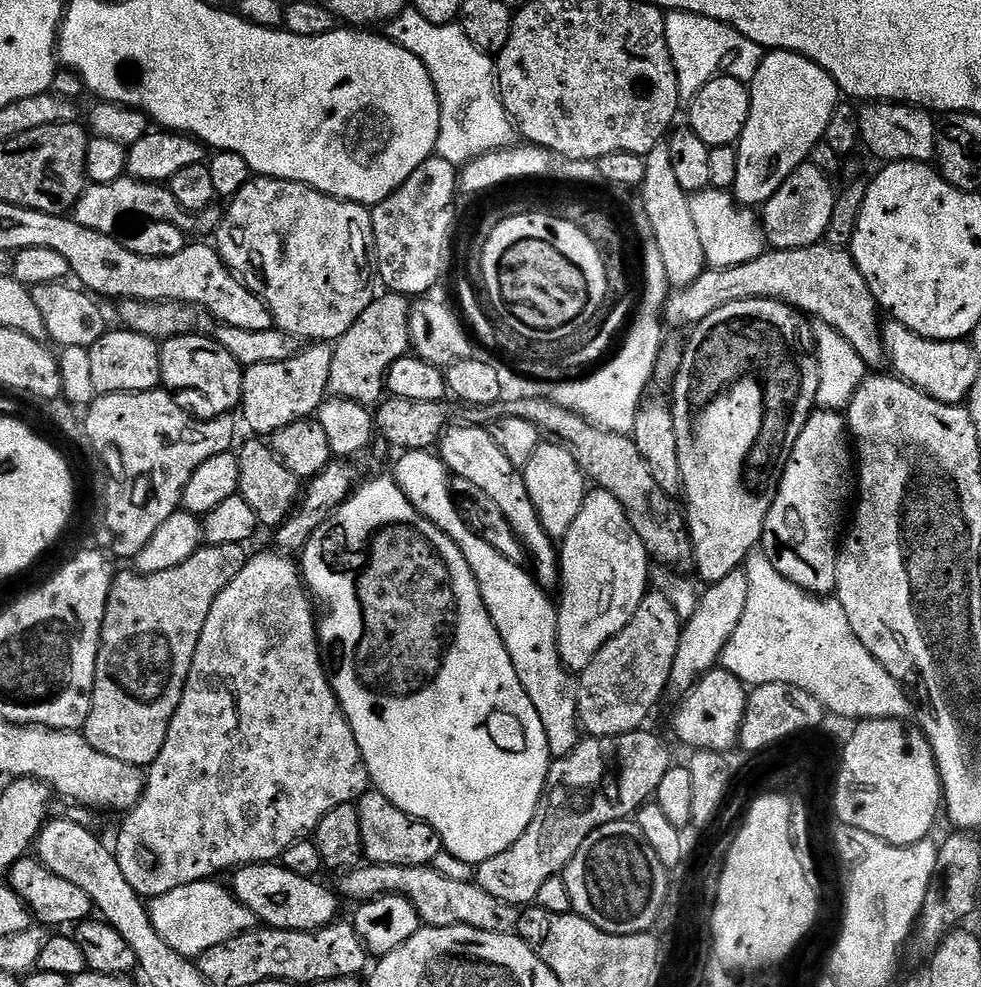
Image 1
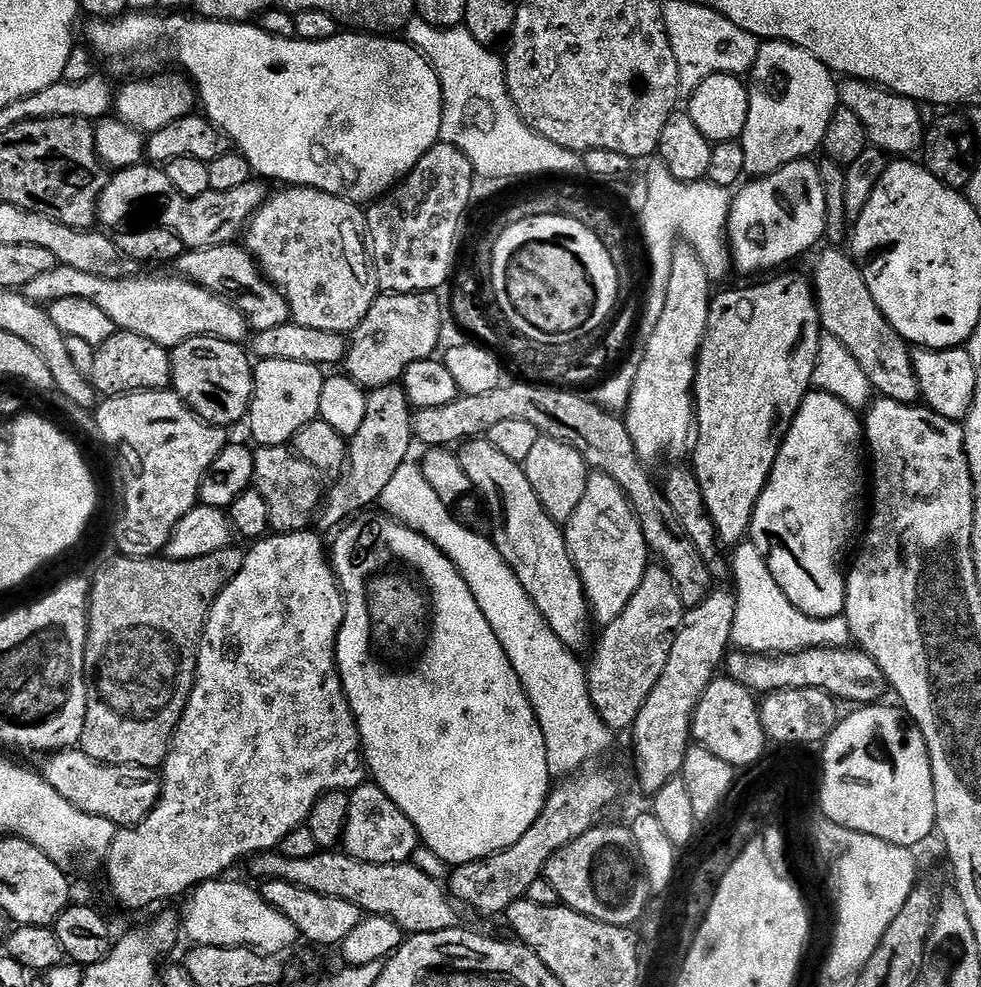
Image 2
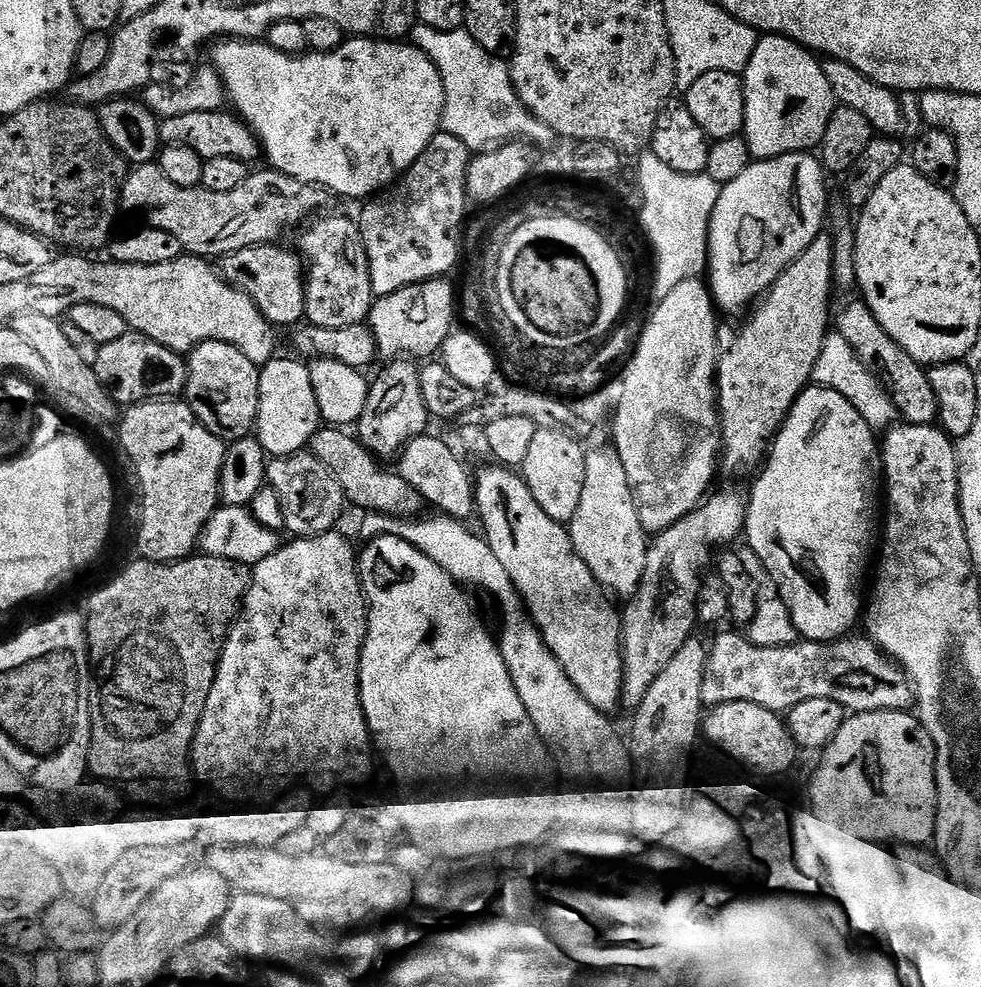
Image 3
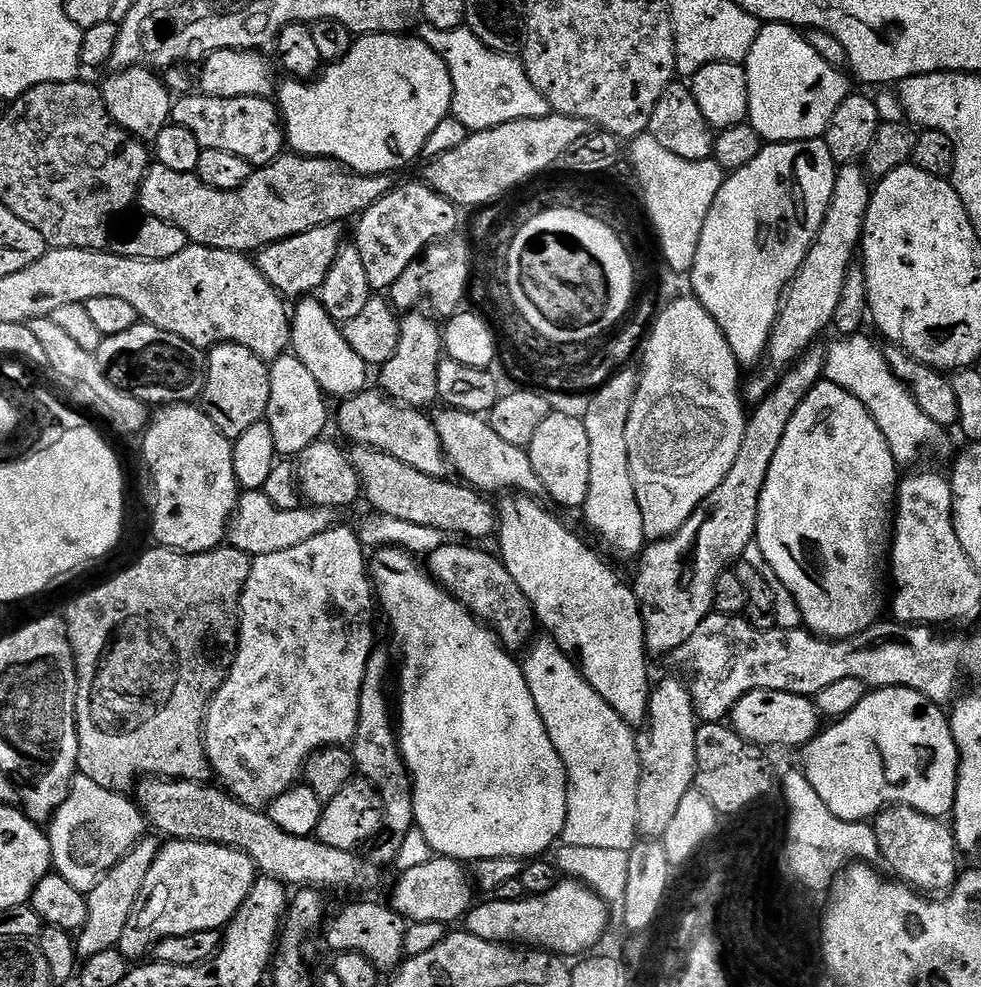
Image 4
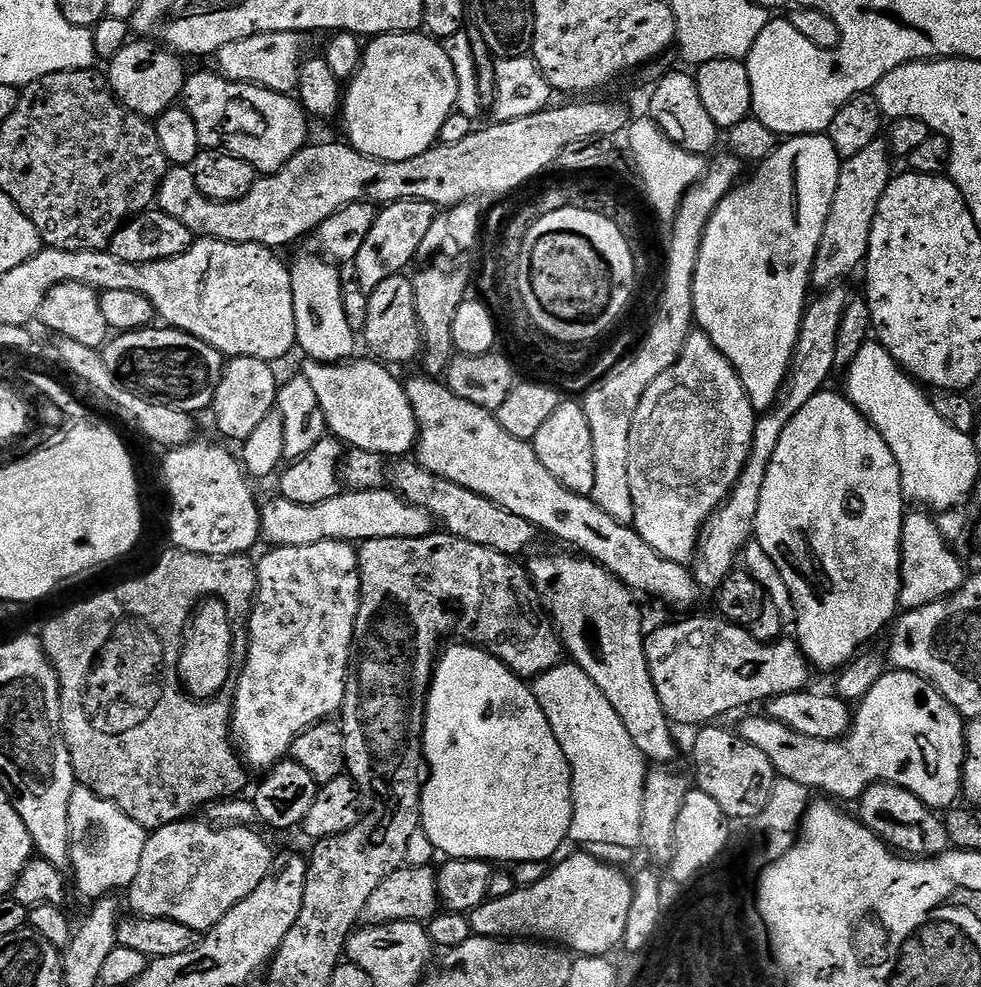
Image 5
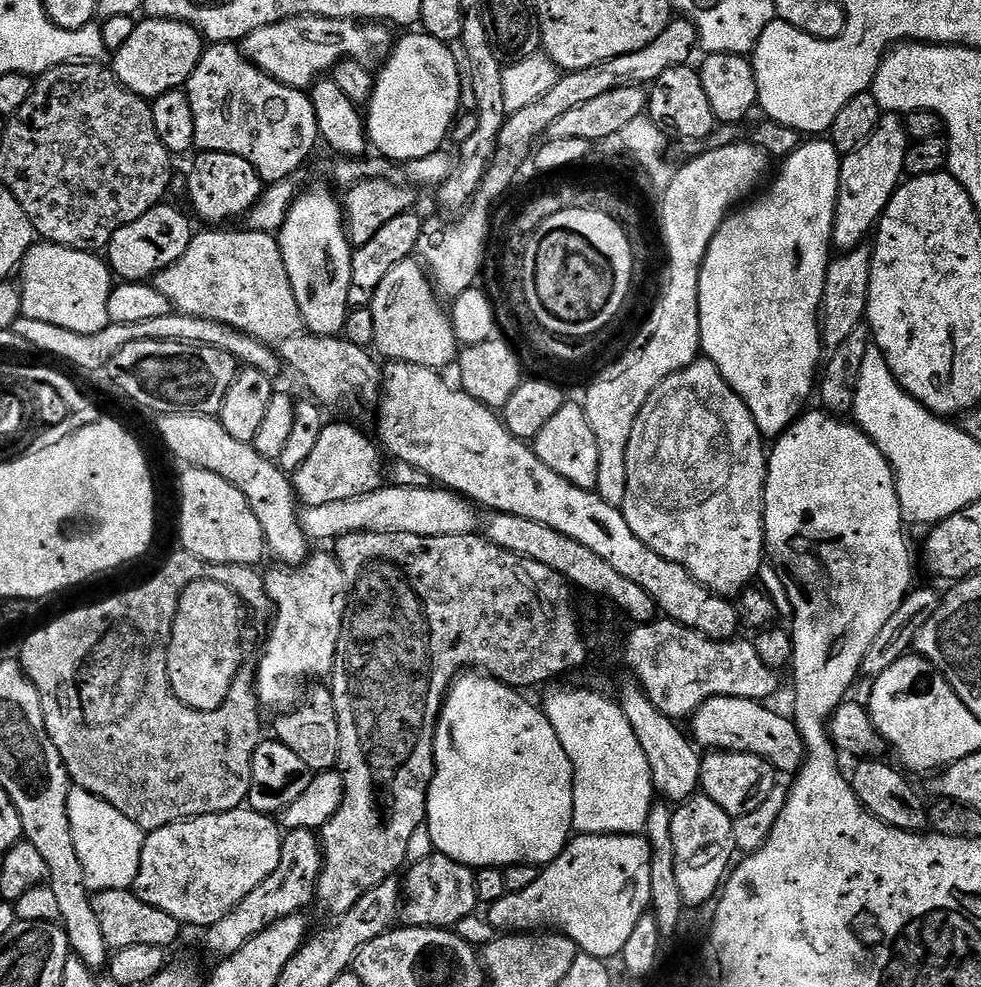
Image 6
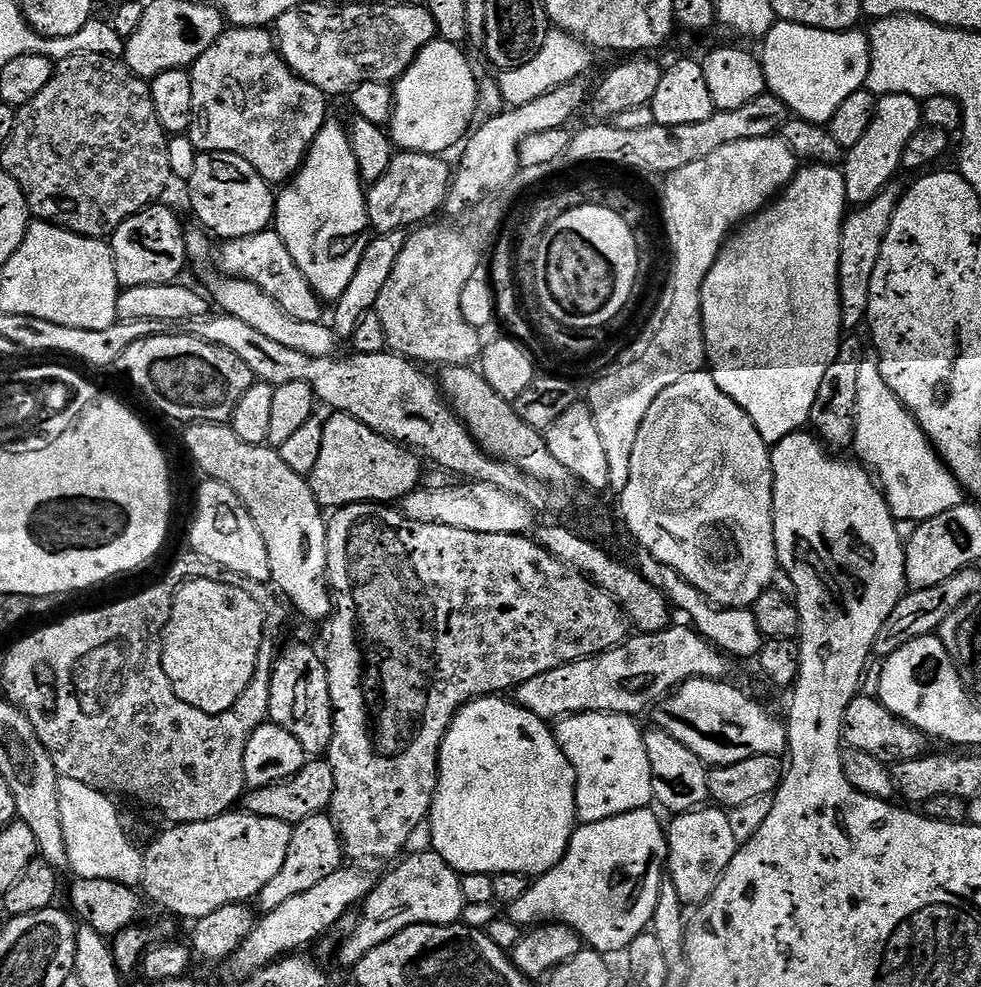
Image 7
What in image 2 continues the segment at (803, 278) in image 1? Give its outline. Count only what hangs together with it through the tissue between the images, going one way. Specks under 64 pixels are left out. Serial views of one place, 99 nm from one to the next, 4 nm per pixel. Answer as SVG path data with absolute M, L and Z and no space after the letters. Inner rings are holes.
M828 246L825 249L825 252L815 253L816 261L810 271L823 331L838 338L838 342L842 342L846 350L854 354L858 366L862 366L862 374L866 374L873 389L883 399L894 400L899 404L917 403L921 395L912 365L913 349L878 310L878 302L874 302L874 294L870 294L866 286L861 265L839 247Z

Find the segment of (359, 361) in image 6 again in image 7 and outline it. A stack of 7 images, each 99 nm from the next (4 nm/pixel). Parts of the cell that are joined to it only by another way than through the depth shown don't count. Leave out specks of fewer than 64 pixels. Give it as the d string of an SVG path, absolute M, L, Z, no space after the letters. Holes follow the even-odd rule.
M219 278L212 284L211 299L214 301L221 313L225 316L239 318L242 322L247 322L249 326L254 326L262 334L267 334L273 342L278 342L281 346L287 346L290 350L299 350L302 354L310 354L314 358L323 356L336 356L336 343L338 337L327 323L311 324L310 322L298 322L290 314L278 306L270 294L266 294L254 282L242 280L239 278ZM216 299L216 300L215 300Z

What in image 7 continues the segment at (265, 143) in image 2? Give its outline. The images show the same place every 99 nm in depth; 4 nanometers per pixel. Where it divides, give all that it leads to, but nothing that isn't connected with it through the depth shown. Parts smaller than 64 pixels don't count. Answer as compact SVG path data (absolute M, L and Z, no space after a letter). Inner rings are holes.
M442 39L431 40L418 58L395 81L396 105L392 111L390 135L397 149L406 152L425 152L431 156L448 154L469 135L476 116L480 88L472 73L465 49Z

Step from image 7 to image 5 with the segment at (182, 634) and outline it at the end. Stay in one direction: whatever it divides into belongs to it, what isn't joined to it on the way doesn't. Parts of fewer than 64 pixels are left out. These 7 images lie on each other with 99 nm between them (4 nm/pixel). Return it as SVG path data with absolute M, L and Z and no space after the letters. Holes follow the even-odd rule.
M215 598L203 601L193 615L185 633L183 650L180 652L179 672L181 684L193 699L217 697L229 676L232 666L232 628L230 613Z

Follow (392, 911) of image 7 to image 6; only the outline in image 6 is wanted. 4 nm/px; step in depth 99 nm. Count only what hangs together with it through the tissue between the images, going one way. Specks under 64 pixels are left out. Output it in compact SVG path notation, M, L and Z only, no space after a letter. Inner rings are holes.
M433 852L422 862L411 865L407 872L404 877L406 897L402 906L402 920L407 927L451 929L477 911L480 903L476 875L467 865Z

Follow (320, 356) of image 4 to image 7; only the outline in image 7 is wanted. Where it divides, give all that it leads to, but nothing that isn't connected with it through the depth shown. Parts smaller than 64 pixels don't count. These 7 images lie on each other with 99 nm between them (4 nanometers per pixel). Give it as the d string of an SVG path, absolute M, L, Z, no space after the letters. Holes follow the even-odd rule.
M335 118L324 121L300 171L292 177L287 186L279 189L274 230L280 235L282 242L286 242L290 258L294 258L294 262L321 301L335 302L342 298L342 294L346 294L346 286L350 286L350 281L358 270L358 262L362 262L362 254L366 254L370 225L366 185L360 178L358 158L354 158L352 137L349 129L345 125L343 128Z

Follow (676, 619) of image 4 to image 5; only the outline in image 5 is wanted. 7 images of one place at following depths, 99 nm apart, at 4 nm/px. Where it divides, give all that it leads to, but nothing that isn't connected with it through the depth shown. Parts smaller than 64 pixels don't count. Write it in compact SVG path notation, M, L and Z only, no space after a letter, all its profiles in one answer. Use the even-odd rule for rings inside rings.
M837 286L827 289L821 296L824 297L821 300L813 299L804 310L796 352L788 367L788 379L784 381L780 397L767 412L756 417L754 442L738 482L732 487L728 499L708 517L700 530L694 575L701 589L719 589L720 583L734 571L735 564L732 563L736 555L747 546L748 540L750 544L756 531L758 502L762 498L762 486L766 483L766 470L770 470L770 458L774 458L774 450L778 450L782 430L790 426L790 418L794 418L794 414L798 414L798 410L802 410L810 398L825 391L827 384L824 383L837 371L835 354L838 350L838 326L842 326L842 314L846 314L850 293L844 286Z

